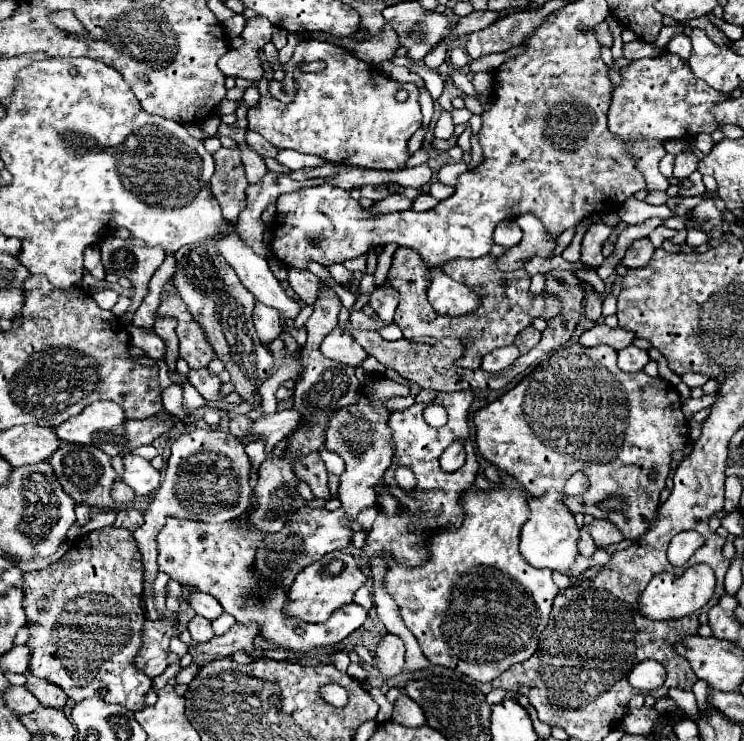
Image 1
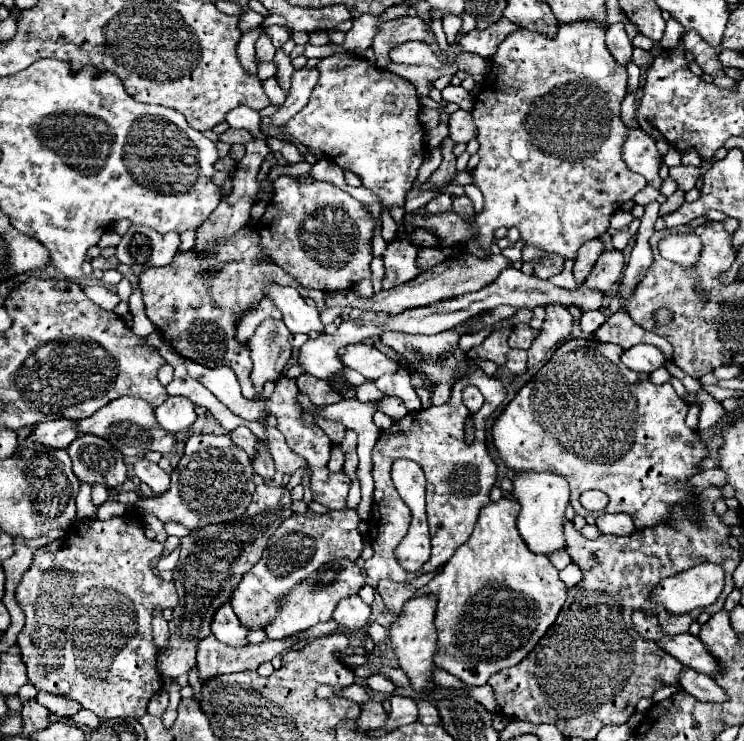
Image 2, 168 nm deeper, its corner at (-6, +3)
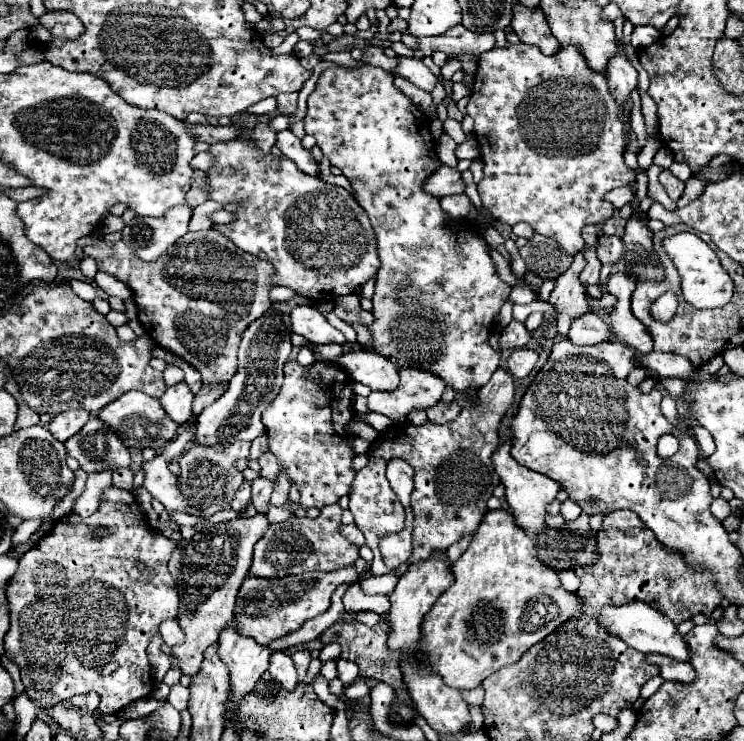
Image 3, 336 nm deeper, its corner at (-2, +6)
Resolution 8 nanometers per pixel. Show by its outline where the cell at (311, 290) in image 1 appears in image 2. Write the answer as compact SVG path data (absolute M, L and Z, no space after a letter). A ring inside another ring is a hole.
M465 254L465 260L467 264L461 264L457 258L451 258L449 266L447 264L441 264L439 268L431 270L431 272L425 272L421 276L417 276L415 280L409 280L407 284L399 284L391 290L381 290L377 294L373 294L371 298L363 298L363 296L355 296L355 292L349 288L349 290L339 290L339 292L327 292L325 294L325 306L327 308L333 308L333 306L339 306L339 308L359 308L359 310L369 310L369 312L387 312L387 314L401 314L409 308L417 308L417 306L429 306L433 302L439 302L439 300L447 300L447 298L455 298L455 296L461 296L461 294L467 294L467 292L477 292L481 288L485 288L487 284L491 284L493 280L497 280L497 276L501 274L501 270L509 268L509 266L515 266L517 270L523 266L523 262L511 262L509 258L505 256L495 256L491 254L489 258L479 258L475 254Z

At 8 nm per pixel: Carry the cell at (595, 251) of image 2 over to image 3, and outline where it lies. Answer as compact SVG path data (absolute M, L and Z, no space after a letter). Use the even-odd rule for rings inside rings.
M577 253L571 267L557 277L557 285L549 297L549 303L557 309L557 313L565 313L571 319L577 319L591 311L585 299L585 289L579 283L579 275L583 267L585 267L585 257L583 253Z

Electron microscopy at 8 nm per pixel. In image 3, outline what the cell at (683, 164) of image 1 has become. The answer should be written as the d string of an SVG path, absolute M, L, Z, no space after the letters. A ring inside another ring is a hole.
M665 169L661 175L659 175L659 183L665 187L667 195L671 197L671 201L679 201L679 197L683 195L683 189L685 189L685 183L679 181L677 177L671 175L669 169Z

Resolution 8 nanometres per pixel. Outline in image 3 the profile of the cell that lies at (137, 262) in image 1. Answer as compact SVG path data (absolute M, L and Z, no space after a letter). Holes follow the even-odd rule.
M187 205L171 207L159 217L135 217L123 229L123 241L143 261L155 261L169 245L187 233L193 209Z

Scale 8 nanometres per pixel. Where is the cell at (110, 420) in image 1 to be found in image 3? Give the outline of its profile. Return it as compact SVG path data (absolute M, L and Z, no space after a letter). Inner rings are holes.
M131 391L131 393L125 393L123 397L115 399L111 405L107 405L105 409L99 411L99 419L105 421L111 429L115 429L119 439L129 449L145 449L145 447L163 449L163 445L167 441L171 441L179 429L179 425L167 417L161 403L141 391Z

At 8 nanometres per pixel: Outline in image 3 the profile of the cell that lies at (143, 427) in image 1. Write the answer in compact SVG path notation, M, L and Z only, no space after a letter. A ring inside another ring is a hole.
M185 381L173 385L173 387L167 387L167 391L161 395L161 405L163 409L167 411L167 415L183 425L189 417L191 417L191 403L193 403L193 393L189 389L189 385Z

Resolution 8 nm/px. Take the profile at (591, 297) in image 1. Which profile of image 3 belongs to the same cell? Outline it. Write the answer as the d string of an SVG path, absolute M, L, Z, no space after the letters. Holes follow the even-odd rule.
M585 313L571 323L569 339L575 345L599 345L603 341L611 341L611 331L597 313Z

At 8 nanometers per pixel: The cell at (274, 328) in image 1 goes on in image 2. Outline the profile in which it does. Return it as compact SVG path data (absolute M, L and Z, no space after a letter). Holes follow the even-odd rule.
M267 318L259 328L257 328L257 332L255 332L255 336L249 340L249 350L251 350L251 360L253 360L253 370L251 370L251 382L253 382L253 386L255 386L255 390L257 390L257 396L259 396L259 390L263 388L263 384L267 382L267 380L279 380L279 376L281 376L281 372L285 370L285 366L287 366L287 362L289 362L289 358L291 358L291 344L289 344L289 332L287 332L287 326L283 324L283 320L275 320L275 318Z

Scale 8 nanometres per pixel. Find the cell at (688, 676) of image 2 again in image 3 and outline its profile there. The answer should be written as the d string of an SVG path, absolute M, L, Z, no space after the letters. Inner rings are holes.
M645 655L645 661L651 665L659 667L659 675L665 681L679 681L679 683L689 683L695 679L695 671L691 669L691 665L687 661L675 661L667 655Z

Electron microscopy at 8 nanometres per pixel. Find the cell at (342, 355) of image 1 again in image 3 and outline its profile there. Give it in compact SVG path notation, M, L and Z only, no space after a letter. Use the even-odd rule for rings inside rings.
M359 349L343 353L337 363L347 371L353 381L367 385L373 391L395 391L399 387L395 365L373 351Z

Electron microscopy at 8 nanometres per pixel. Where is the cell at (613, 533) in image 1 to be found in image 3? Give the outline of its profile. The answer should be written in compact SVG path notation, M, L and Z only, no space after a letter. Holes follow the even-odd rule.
M613 511L603 521L603 529L607 529L607 527L631 529L631 527L643 527L643 523L639 521L637 513L633 513L633 511Z

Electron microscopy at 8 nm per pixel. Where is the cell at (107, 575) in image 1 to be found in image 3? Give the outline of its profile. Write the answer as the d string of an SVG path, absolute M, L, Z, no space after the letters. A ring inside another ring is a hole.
M111 487L103 493L103 501L91 517L83 519L71 513L57 519L51 531L21 555L17 573L7 585L11 627L5 635L5 655L19 665L25 693L31 701L47 709L73 695L97 691L101 697L99 713L105 715L117 713L129 703L151 695L155 681L151 679L147 645L151 633L159 633L159 625L165 619L175 619L179 609L175 579L167 571L175 547L173 539L149 527L131 491ZM97 525L107 531L101 539L91 537L91 529ZM137 563L143 563L151 571L141 571Z

